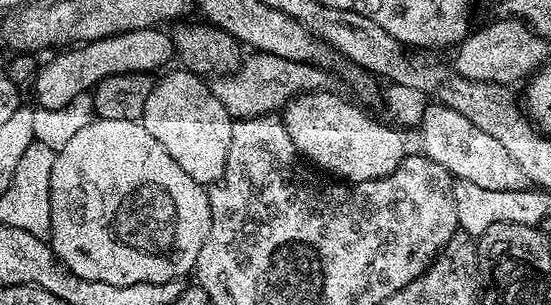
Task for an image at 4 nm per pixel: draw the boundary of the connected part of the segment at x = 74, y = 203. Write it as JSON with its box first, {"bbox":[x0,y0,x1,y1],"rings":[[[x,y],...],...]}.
{"bbox":[50,118,210,285],"rings":[[[93,118],[92,122],[87,123],[80,132],[74,133],[74,137],[70,137],[70,141],[66,141],[66,145],[62,145],[56,151],[56,160],[54,161],[54,169],[50,173],[50,246],[52,252],[59,257],[66,266],[74,269],[74,273],[78,273],[78,277],[86,277],[90,281],[107,281],[110,285],[138,285],[139,283],[161,283],[162,281],[170,281],[171,279],[185,278],[195,268],[198,261],[198,253],[202,253],[202,245],[206,245],[206,237],[210,233],[210,201],[205,184],[194,181],[194,177],[190,177],[190,173],[185,173],[182,165],[178,165],[178,161],[174,161],[170,157],[170,153],[166,153],[166,149],[162,149],[162,145],[158,145],[158,141],[154,141],[154,137],[150,137],[150,133],[146,133],[143,122],[140,121],[110,121],[109,119]]]}

